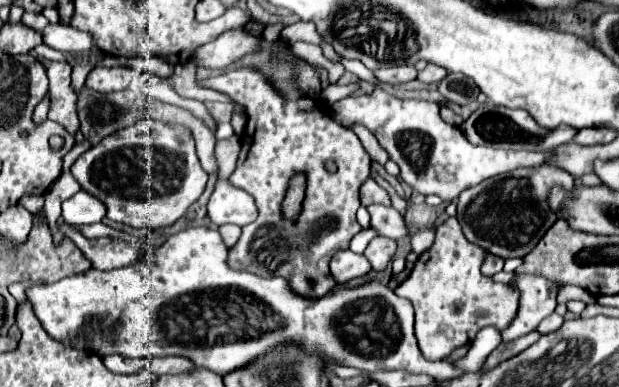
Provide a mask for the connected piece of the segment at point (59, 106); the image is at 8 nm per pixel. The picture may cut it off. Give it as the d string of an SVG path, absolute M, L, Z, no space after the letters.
M52 62L48 66L48 78L50 78L50 112L48 118L54 118L54 122L64 124L70 134L76 134L78 130L78 112L76 112L76 102L78 96L72 90L70 84L70 66L66 62Z

